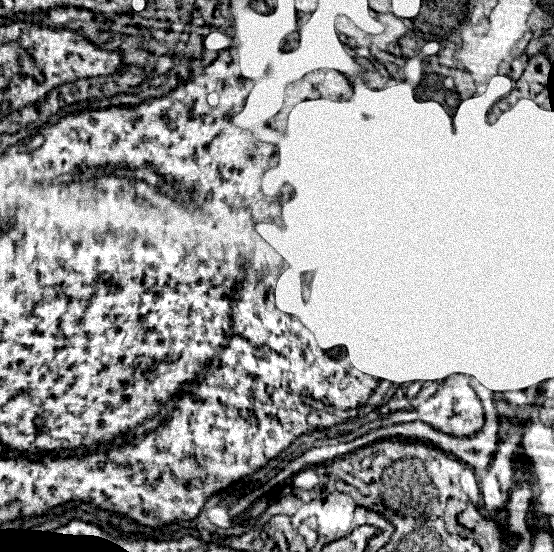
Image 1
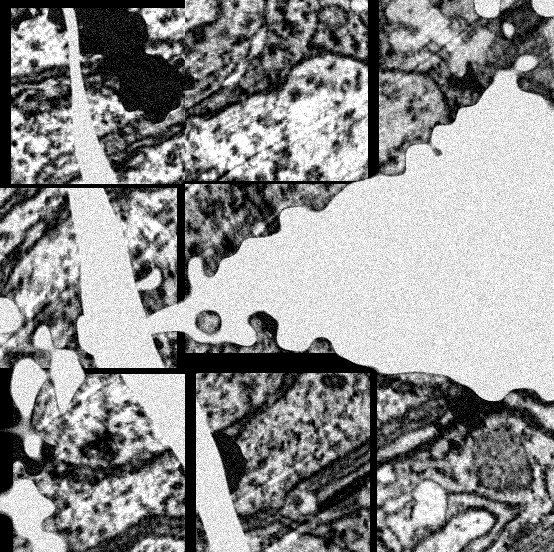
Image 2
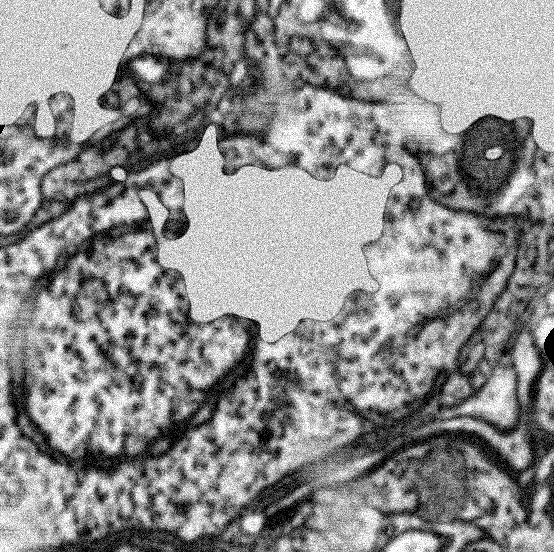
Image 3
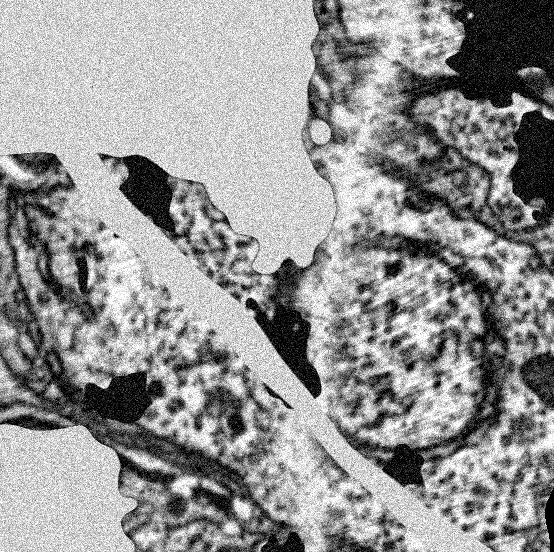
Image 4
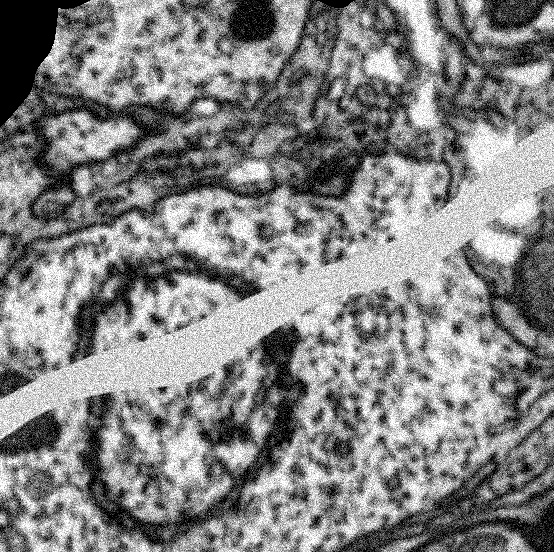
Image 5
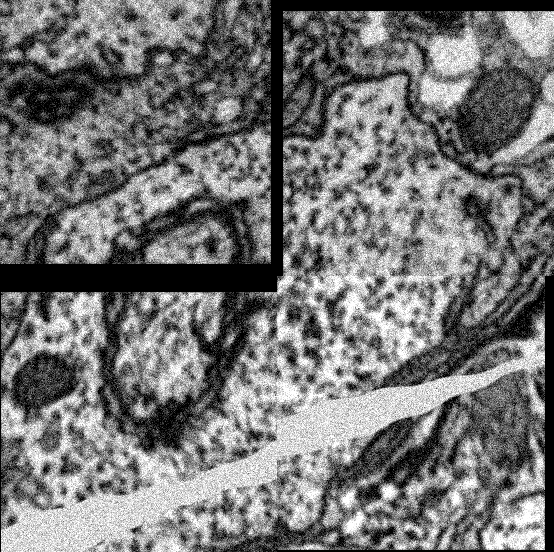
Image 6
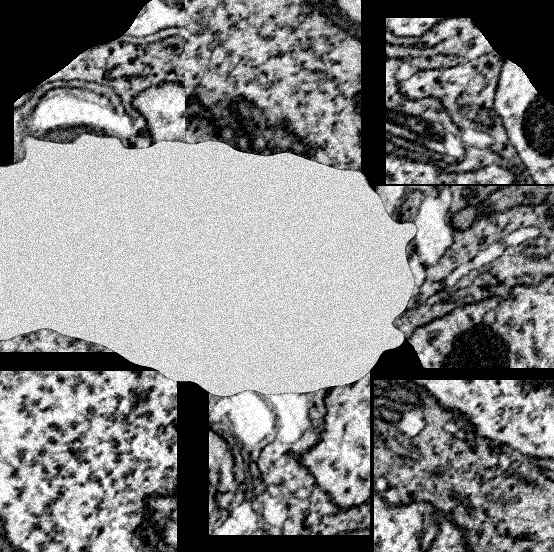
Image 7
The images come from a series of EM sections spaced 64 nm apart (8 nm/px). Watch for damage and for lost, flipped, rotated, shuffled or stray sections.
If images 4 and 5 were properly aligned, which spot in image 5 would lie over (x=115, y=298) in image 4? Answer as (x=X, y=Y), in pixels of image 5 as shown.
(x=445, y=416)

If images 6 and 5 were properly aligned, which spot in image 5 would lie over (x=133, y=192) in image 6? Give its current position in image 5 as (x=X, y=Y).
(x=125, y=238)

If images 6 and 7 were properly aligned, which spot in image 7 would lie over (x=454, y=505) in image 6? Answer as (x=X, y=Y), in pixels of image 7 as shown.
(x=412, y=68)

